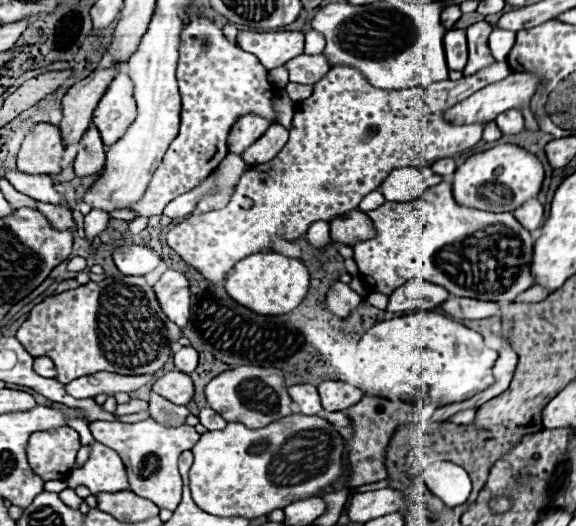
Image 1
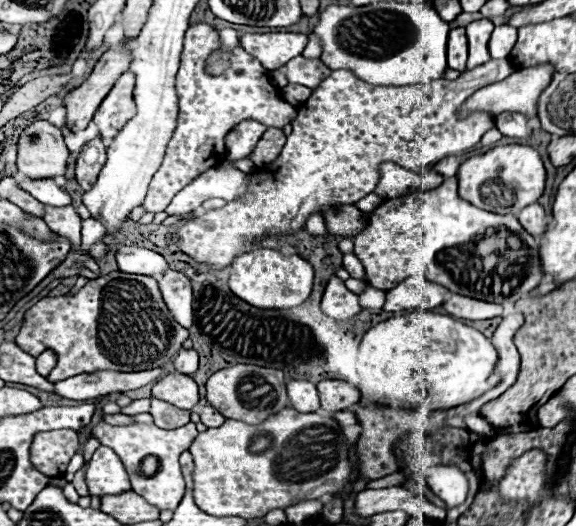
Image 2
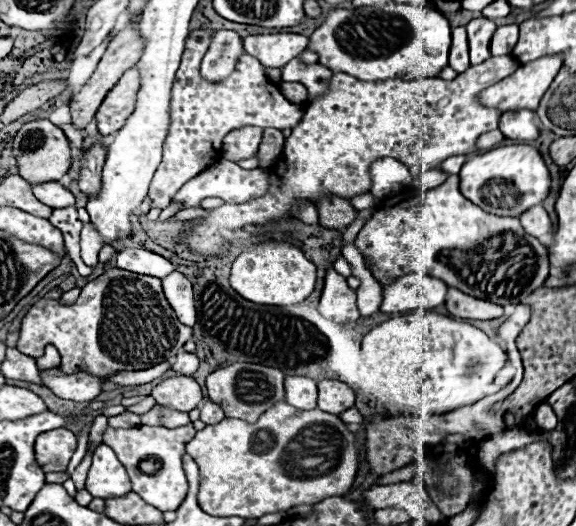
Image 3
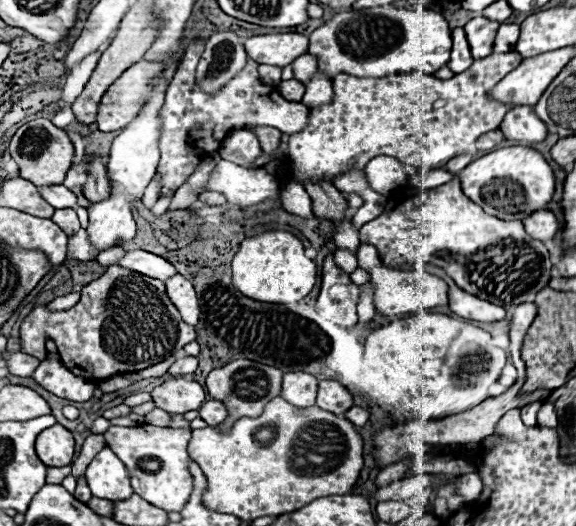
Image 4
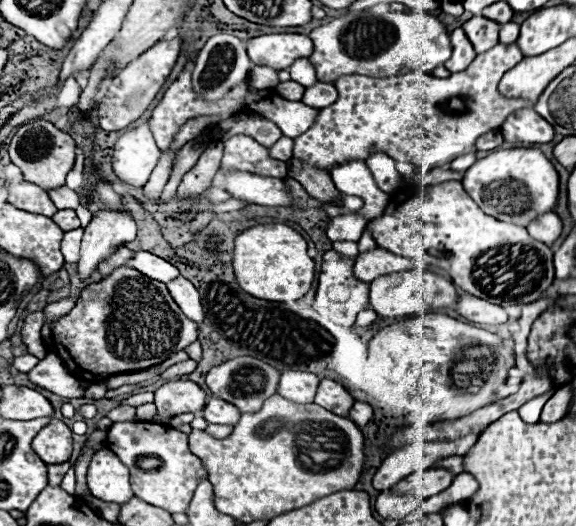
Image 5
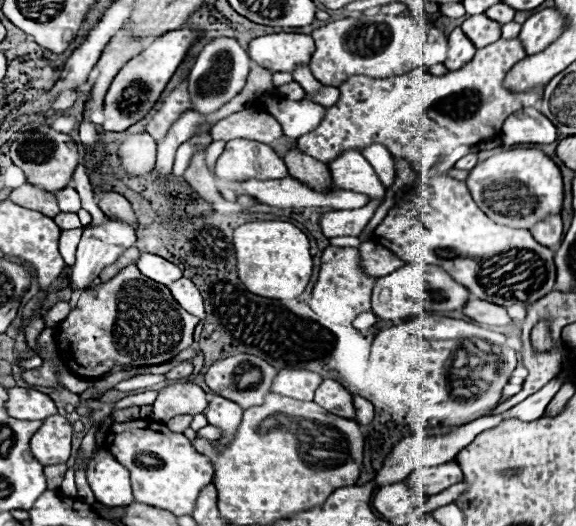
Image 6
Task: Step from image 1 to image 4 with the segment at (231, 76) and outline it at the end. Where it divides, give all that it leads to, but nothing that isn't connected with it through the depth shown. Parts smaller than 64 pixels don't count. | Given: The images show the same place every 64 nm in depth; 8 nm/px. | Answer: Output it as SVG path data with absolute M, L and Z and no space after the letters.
M190 40L176 76L168 86L168 130L162 130L160 134L160 196L174 194L188 180L188 176L194 174L202 160L220 148L220 142L230 130L246 126L272 126L280 132L294 134L300 132L308 122L310 108L306 108L302 102L288 102L278 94L274 86L262 84L258 62L250 58L246 60L246 68L242 68L242 72L238 72L238 76L234 76L226 88L220 88L214 94L202 92L202 88L196 84L194 72L204 46L206 42L202 40Z

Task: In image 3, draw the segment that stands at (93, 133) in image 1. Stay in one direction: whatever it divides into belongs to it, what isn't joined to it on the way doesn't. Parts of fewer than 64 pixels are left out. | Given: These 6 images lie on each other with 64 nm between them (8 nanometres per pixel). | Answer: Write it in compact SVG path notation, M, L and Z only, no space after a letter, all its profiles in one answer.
M94 144L92 148L88 148L80 160L80 190L86 196L98 194L100 190L100 178L102 178L102 166L106 160L106 148L100 144Z

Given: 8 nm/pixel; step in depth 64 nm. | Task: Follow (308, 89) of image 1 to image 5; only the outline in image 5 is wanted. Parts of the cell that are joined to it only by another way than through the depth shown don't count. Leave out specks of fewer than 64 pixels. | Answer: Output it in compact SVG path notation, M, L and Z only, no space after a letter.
M288 80L288 82L280 82L276 86L276 92L286 98L286 100L302 100L302 94L304 94L306 88L302 88L302 84L294 84L294 80Z

